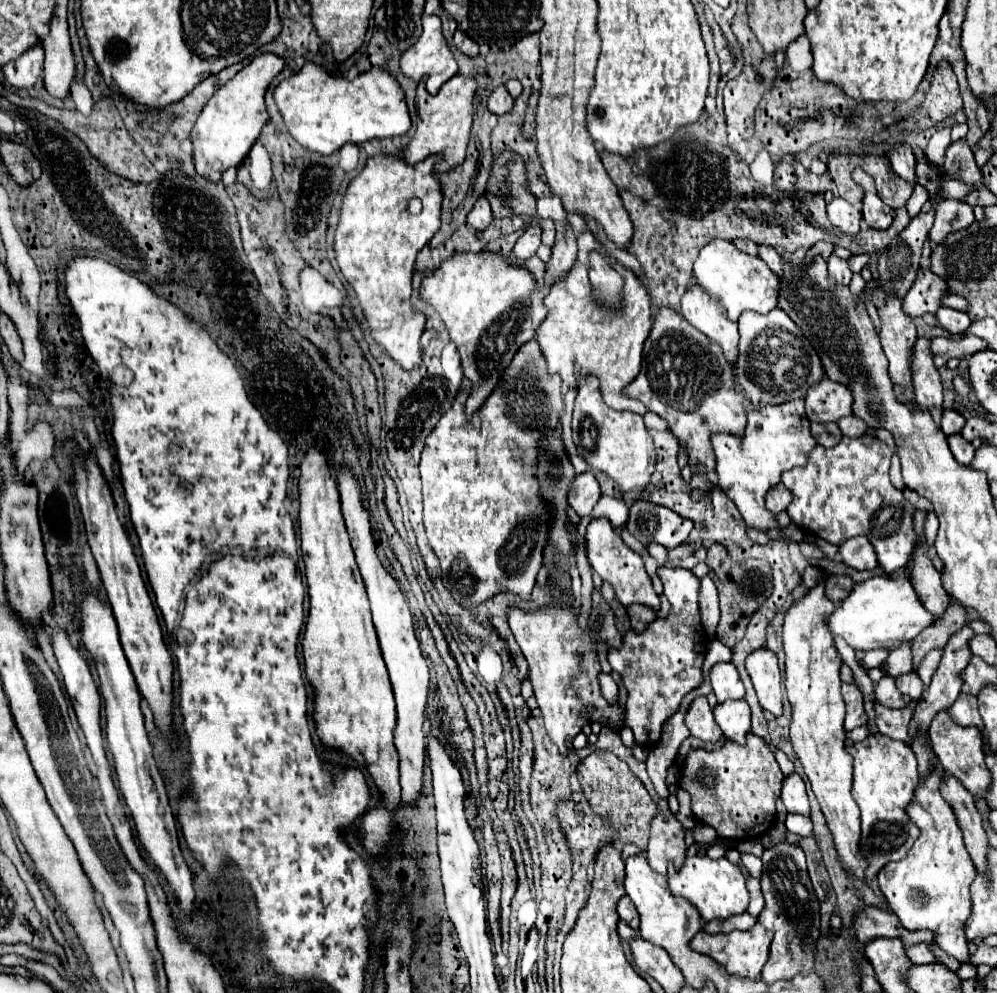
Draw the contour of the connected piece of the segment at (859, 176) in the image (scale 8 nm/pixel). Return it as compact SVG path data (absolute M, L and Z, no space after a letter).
M856 168L852 172L852 178L854 178L856 184L860 184L864 188L864 200L862 200L862 218L864 218L864 222L870 228L876 228L876 230L890 228L892 218L894 218L894 210L878 198L872 176L868 176L862 168Z

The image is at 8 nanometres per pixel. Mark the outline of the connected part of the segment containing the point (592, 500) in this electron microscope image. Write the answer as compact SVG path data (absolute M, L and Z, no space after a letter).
M592 472L578 474L568 492L568 504L574 508L574 512L580 518L590 516L598 500L600 500L600 486L592 476Z

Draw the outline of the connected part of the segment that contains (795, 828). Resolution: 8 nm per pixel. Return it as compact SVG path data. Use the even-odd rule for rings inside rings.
M788 814L786 828L794 834L810 836L812 834L812 820L808 816L802 816L802 814Z

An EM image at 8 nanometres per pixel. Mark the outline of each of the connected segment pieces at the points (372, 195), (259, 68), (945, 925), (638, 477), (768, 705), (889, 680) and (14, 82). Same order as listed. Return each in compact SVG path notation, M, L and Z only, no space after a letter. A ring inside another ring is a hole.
M376 154L368 158L364 170L346 190L334 236L340 270L356 290L374 340L380 342L404 370L412 370L422 362L420 336L426 316L414 312L410 302L412 272L416 254L440 228L444 194L434 174L434 166L440 160L440 154L428 156L412 166L406 164L402 154Z
M258 54L244 66L232 80L218 88L218 92L204 106L192 128L194 142L194 164L196 172L210 182L218 182L222 172L230 166L238 166L252 144L256 142L262 126L268 122L268 110L264 104L264 94L274 80L284 70L284 60L276 54Z
M938 762L930 766L928 776L916 786L914 798L906 808L908 818L922 830L912 850L898 862L888 862L880 874L878 884L888 900L892 912L908 930L936 930L938 946L960 962L970 962L964 924L972 912L970 884L976 878L970 854L964 846L962 830L956 822L952 806L942 798L942 768Z
M584 374L584 384L578 390L572 430L578 454L588 462L590 468L606 472L620 484L624 492L632 488L644 488L648 484L656 464L656 448L642 416L634 412L618 412L606 406L600 394L598 378L592 374Z
M768 648L754 650L746 658L746 670L752 678L754 690L758 694L760 706L774 716L782 714L782 676L778 668L778 658Z
M882 676L878 686L874 686L876 700L888 708L906 708L910 704L910 696L902 694L896 688L896 678L894 676Z
M34 44L16 60L8 62L2 68L2 72L10 86L18 90L28 90L42 76L42 64L44 64L44 50L40 44Z

